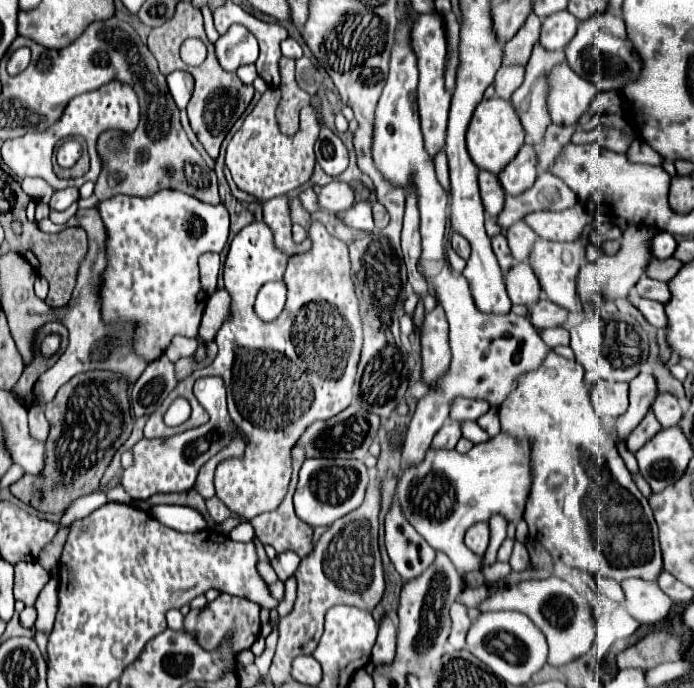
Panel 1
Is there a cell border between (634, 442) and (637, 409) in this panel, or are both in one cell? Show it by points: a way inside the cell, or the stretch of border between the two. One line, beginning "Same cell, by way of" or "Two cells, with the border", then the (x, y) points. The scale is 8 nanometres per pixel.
Two cells, with the border (626, 441), (631, 431), (639, 425), (643, 417), (649, 412), (649, 409), (652, 409)

